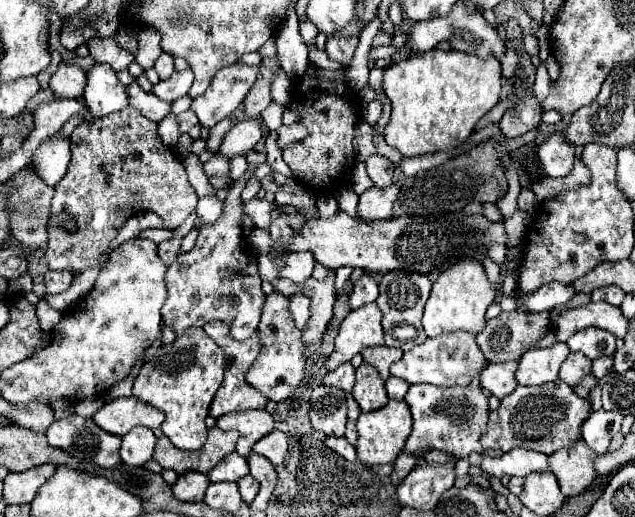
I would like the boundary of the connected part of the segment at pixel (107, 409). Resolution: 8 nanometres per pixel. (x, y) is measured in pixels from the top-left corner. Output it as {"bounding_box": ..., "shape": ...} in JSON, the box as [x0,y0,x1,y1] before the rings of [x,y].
{"bounding_box":[92,398,164,436],"shape":[[[114,398],[106,402],[92,418],[102,430],[114,436],[128,434],[134,426],[158,428],[164,422],[164,414],[138,398]]]}

